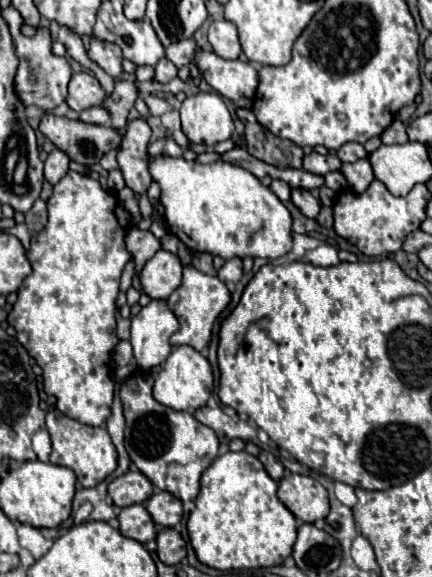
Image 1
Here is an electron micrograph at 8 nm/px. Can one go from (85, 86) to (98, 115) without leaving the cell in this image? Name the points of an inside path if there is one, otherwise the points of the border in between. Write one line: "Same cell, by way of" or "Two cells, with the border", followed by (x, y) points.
Two cells, with the border (80, 113), (82, 110), (87, 110), (88, 108), (93, 108), (94, 106), (102, 105)

